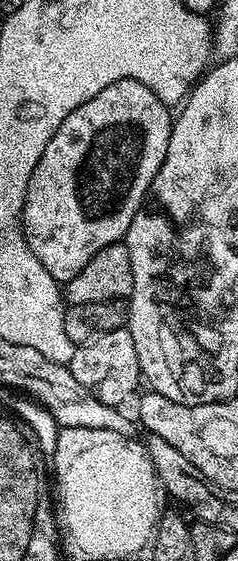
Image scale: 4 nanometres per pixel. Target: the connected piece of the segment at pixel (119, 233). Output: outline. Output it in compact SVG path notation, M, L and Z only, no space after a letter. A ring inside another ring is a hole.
M112 84L84 106L76 106L76 110L72 110L72 114L68 114L68 118L64 118L64 122L60 122L60 130L56 130L56 134L52 134L40 162L36 162L36 170L30 176L24 209L26 241L30 244L32 254L36 254L36 258L40 258L44 270L48 270L48 274L52 274L54 280L65 282L76 278L76 274L80 274L80 270L84 270L84 266L97 254L99 248L119 243L125 237L128 226L132 226L132 218L136 218L136 214L143 211L142 199L145 196L147 199L151 195L156 174L168 154L172 127L172 112L171 116L170 112L171 109L168 105L160 102L160 98L156 98L156 94L148 94L148 90L142 90L142 85L140 85L140 90L120 90L115 84Z

